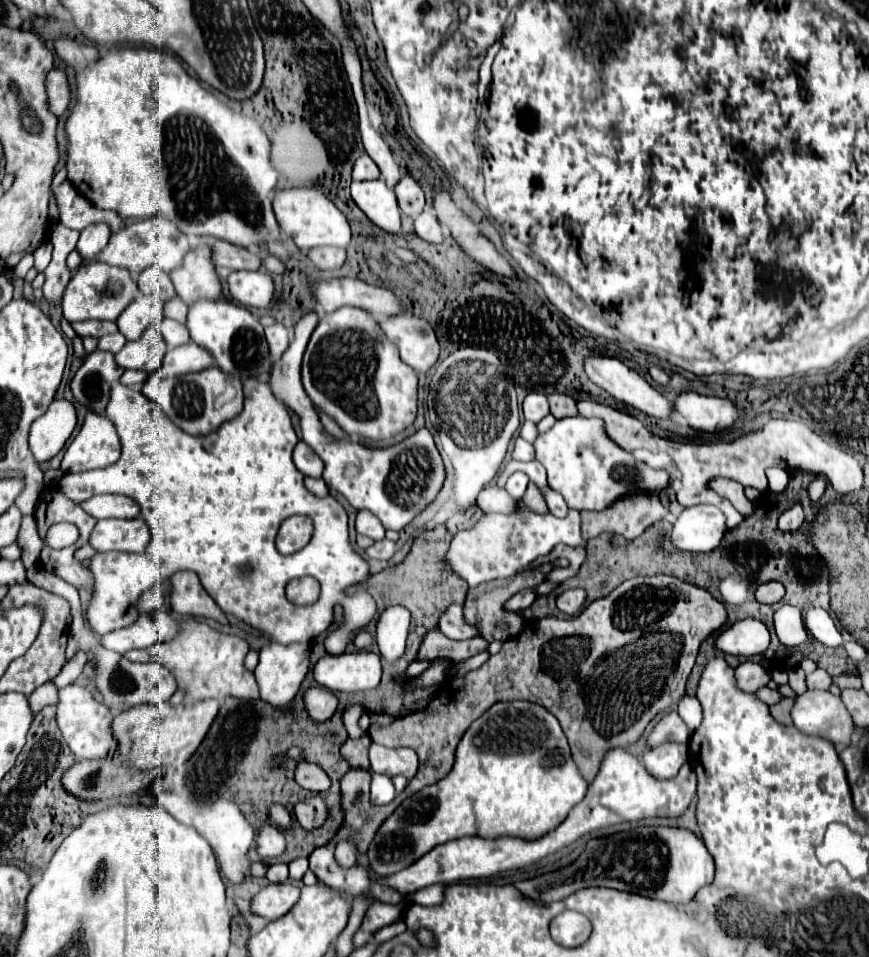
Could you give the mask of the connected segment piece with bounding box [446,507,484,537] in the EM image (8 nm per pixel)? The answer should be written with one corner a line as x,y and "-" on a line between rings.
470,507
464,515
458,515
458,517
452,517
446,521
446,529
448,533
454,537
458,531
464,531
464,529
472,529
480,517
484,517
484,511
480,507

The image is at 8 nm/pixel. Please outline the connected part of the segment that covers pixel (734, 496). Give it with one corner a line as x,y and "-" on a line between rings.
714,477
714,479
708,481
708,487
714,489
716,493
728,497
730,503
732,503
744,517
748,517
750,513
754,513
752,501
748,501
748,497
744,495
744,487
742,487
740,483
736,483
734,479
720,479
720,477

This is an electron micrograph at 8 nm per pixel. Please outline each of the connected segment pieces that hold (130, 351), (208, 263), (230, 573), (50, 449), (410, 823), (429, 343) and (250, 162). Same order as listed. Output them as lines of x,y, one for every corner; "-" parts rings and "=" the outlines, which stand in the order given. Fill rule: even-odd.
148,327
140,339
128,341
120,353
116,353
116,363
122,369
140,369
154,373
166,355
166,341
158,327
=
200,241
186,253
182,265
170,273
170,279
186,305
192,305
200,297
220,299
222,295
222,283
212,261
212,247
206,241
=
248,377
244,381
244,411
238,417
222,423
218,431
204,437
184,433
164,415
160,405
148,401
142,393
122,383
114,383
110,387
106,417
112,419
120,435
120,459
104,469
84,471
76,475
68,473
58,483
58,489
76,503
90,499
92,495
116,493
128,495
140,505
140,517
150,529
150,543
144,550
144,555
163,575
161,581
140,595
136,607
140,609
140,613
164,609
170,601
166,599
166,595
170,595
170,575
180,569
190,569
198,573
204,589
226,615
234,615
246,625
266,633
270,641
292,645
322,635
334,621
334,607
336,603
340,603
344,589
370,577
368,561
350,545
348,515
344,507
332,495
320,499
306,491
302,483
304,475
292,461
292,451
298,443
298,437
292,427
288,409
272,397
272,391
266,383
-
292,515
308,515
312,519
314,531
306,547
292,555
282,555
278,553
274,539
280,523
-
242,567
248,567
250,571
244,573
-
304,575
310,575
320,583
320,597
312,605
294,605
286,599
286,585
288,581
=
54,399
46,413
30,425
30,451
38,461
50,461
64,447
74,427
74,405
66,399
=
504,701
492,705
480,719
476,719
468,727
454,755
454,767
444,779
414,793
380,825
368,847
368,867
372,873
398,873
418,861
436,845
468,835
478,835
484,839
540,839
566,819
570,809
584,799
588,789
588,783
580,777
572,761
570,747
558,719
548,709
532,701
=
404,313
388,317
388,321
380,321
380,327
400,349
402,361
408,363
414,371
426,373
438,361
440,345
432,325
426,319
=
114,47
114,49
102,49
96,63
88,65
86,69
76,73
76,103
70,109
68,121
64,125
66,131
66,169
68,169
68,181
72,181
74,189
82,193
94,207
116,211
122,219
144,219
160,213
162,217
174,221
178,229
186,235
198,235
198,237
216,237
224,239
234,245
250,245
250,243
268,243
280,239
278,235
278,221
272,213
270,193
274,191
278,177
270,163
270,141
266,133
260,129
260,125
248,117
244,117
238,111
232,111
224,103
220,103
210,91
206,91
194,77
190,77
184,67
176,61
176,57
146,49
146,47

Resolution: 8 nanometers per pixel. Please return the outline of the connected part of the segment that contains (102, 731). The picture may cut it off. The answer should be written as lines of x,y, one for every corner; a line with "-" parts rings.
68,685
58,689
58,703
56,703
56,723
58,729
62,731
64,741
72,749
72,753
78,759
96,759
96,757
106,757
112,751
112,733
110,733
110,723
112,723
112,711
104,709
92,693
84,687
78,685

